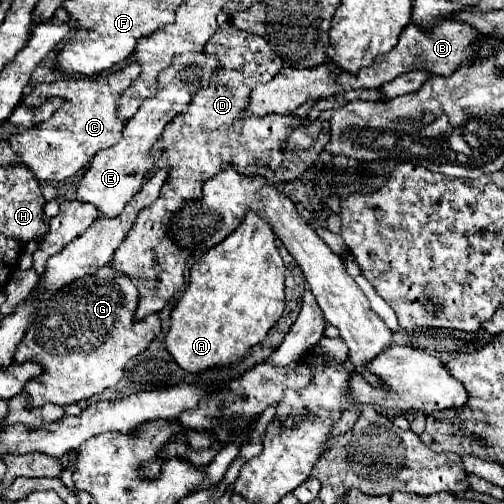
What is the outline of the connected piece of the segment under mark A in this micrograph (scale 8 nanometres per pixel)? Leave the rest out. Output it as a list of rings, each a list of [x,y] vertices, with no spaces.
[[[246,211],[240,227],[192,265],[190,281],[172,309],[170,331],[166,335],[166,347],[182,369],[198,373],[208,367],[224,367],[232,361],[242,359],[250,351],[250,347],[264,341],[270,327],[282,317],[284,263],[274,241],[276,237],[272,227],[258,213]]]

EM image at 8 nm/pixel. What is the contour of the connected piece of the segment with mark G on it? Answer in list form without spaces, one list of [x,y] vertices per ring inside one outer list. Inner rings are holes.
[[[106,265],[92,275],[72,281],[70,285],[54,291],[46,299],[38,303],[38,313],[34,313],[34,321],[18,345],[18,353],[14,353],[16,363],[36,361],[44,367],[44,373],[26,383],[24,391],[30,395],[32,407],[42,407],[46,403],[80,403],[82,399],[94,397],[102,393],[106,387],[114,387],[124,373],[124,365],[146,351],[150,341],[162,331],[162,321],[158,315],[148,315],[142,321],[134,321],[134,313],[138,307],[138,289],[130,281],[128,275]]]

